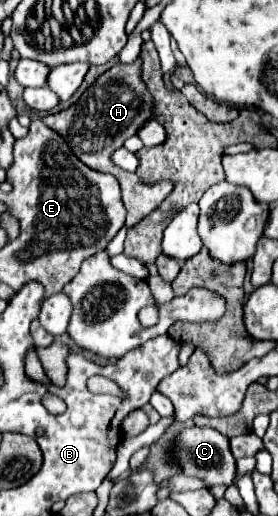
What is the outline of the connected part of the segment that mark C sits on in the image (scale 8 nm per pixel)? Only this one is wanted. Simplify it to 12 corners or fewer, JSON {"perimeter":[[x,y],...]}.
{"perimeter":[[188,427],[176,439],[184,475],[232,485],[236,461],[212,427]]}

